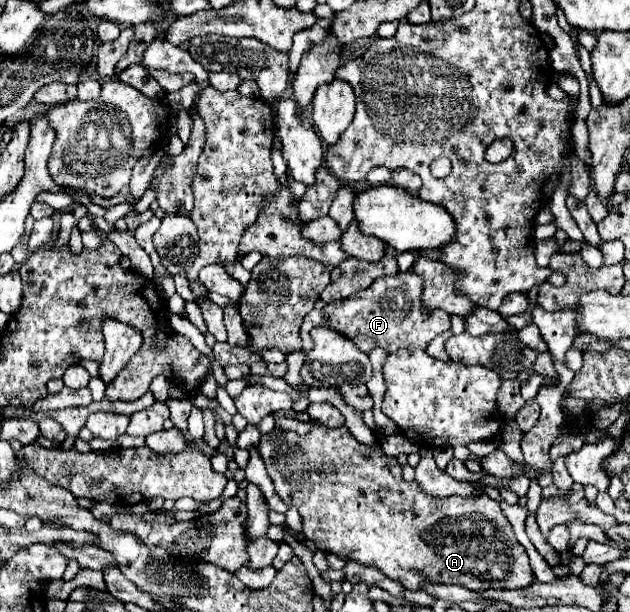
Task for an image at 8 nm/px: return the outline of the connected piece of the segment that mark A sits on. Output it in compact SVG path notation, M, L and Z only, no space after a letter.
M312 425L312 447L306 447L306 443L302 441L302 437L298 437L296 433L288 433L288 431L280 431L280 429L274 429L274 433L270 435L264 435L260 439L260 443L256 445L260 455L262 455L262 461L266 463L266 469L268 469L268 475L276 487L276 493L282 497L284 503L288 505L294 505L298 509L298 513L302 515L302 533L308 541L316 543L316 547L320 551L326 551L326 553L334 553L346 561L356 561L360 565L366 565L366 567L376 567L378 571L382 571L386 577L394 579L394 581L400 581L406 589L410 591L420 591L422 589L422 583L446 583L446 585L462 585L470 591L476 591L476 593L482 593L482 591L488 591L488 589L520 589L520 587L528 587L532 583L532 569L530 569L530 563L528 563L528 555L524 551L524 547L514 541L510 543L508 539L514 537L512 533L512 525L510 521L506 519L504 511L500 509L500 505L496 501L492 501L488 495L480 495L476 499L464 499L464 497L446 497L446 499L434 499L434 497L426 497L414 481L406 483L402 479L402 467L398 465L398 461L394 457L386 457L380 449L372 449L368 445L362 445L358 443L350 429L346 425L342 427L336 427L336 429L328 429L324 425Z

